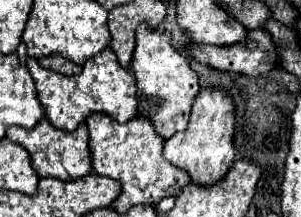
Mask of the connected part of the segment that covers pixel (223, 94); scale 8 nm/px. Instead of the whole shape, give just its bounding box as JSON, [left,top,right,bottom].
[163,87,235,185]

